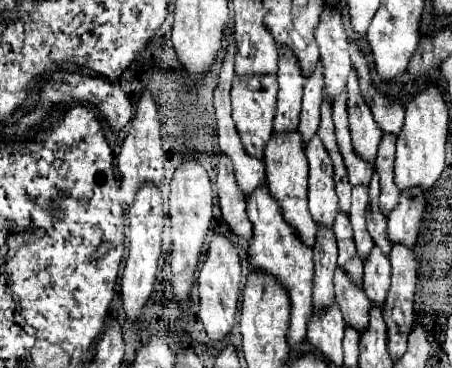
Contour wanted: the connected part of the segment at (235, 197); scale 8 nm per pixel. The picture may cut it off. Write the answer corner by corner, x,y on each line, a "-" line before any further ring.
220,153
218,157
216,185
218,185
218,205
232,235
238,239
252,239
252,221
246,215
244,193
236,183
232,161
224,153

